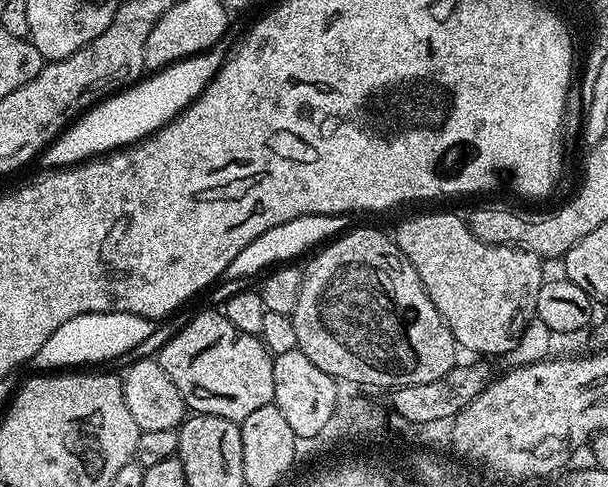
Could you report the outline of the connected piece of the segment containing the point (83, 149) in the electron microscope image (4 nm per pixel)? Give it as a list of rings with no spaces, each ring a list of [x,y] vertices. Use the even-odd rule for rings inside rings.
[[[225,37],[215,47],[192,55],[189,59],[182,59],[161,71],[153,72],[123,91],[99,101],[60,132],[55,142],[41,152],[40,162],[42,161],[50,171],[63,169],[155,134],[191,104],[204,91],[205,85],[221,70],[231,48],[229,41],[230,39]]]

